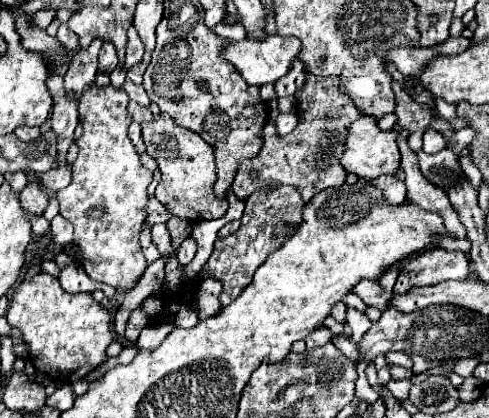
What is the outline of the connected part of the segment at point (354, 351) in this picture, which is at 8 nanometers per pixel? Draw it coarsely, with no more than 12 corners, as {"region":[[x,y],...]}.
{"region":[[344,335],[332,336],[331,342],[351,361],[359,358],[359,350]]}

